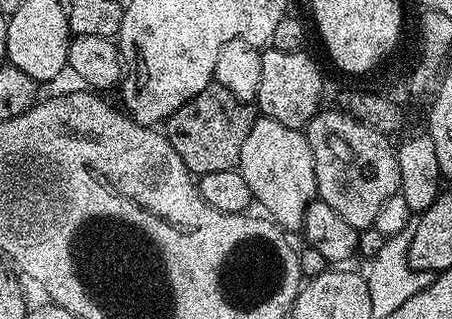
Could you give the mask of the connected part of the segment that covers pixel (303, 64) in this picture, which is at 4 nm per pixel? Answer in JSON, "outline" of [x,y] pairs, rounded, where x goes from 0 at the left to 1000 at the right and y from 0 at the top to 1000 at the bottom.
{"outline":[[[593,154],[577,169],[577,254],[571,257],[564,332],[582,370],[604,373],[650,408],[679,401],[681,382],[710,345],[708,307],[717,298],[717,248],[708,238],[708,210],[677,163],[673,154]]]}

